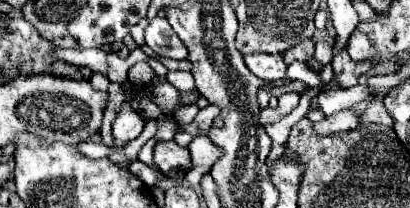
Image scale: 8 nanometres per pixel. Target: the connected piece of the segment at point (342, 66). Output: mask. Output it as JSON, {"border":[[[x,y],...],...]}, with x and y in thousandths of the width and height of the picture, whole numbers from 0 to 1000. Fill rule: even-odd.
{"border":[[[839,221],[824,260],[810,279],[810,327],[815,327],[815,385],[834,423],[859,423],[873,404],[873,365],[893,356],[907,327],[907,298],[859,298],[849,269],[849,231]]]}

